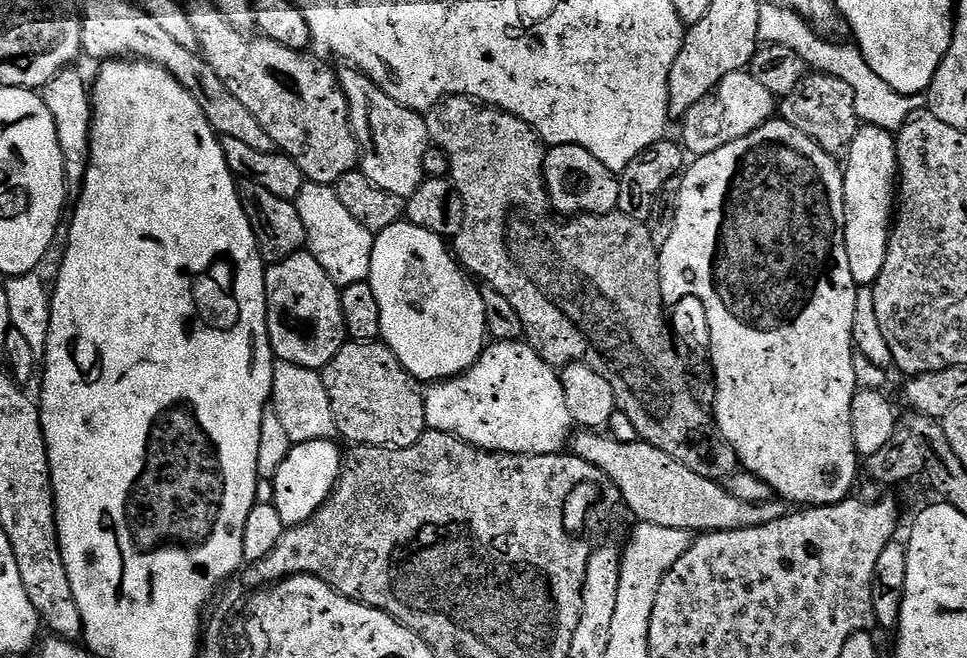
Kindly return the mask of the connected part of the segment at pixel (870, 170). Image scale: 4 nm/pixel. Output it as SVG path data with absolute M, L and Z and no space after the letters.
M861 127L850 146L843 169L846 254L850 257L850 274L854 274L857 286L871 286L878 274L882 274L888 237L894 223L894 201L898 196L896 136L881 128Z

